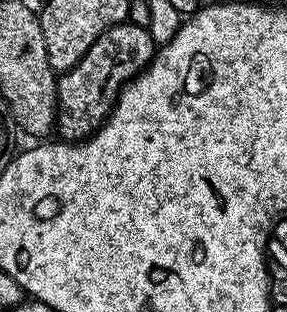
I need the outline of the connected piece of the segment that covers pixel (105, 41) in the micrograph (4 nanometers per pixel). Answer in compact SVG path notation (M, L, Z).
M126 21L107 29L85 56L58 78L56 134L61 134L58 136L65 141L80 141L94 135L112 113L122 87L145 69L154 54L155 44L147 27Z

